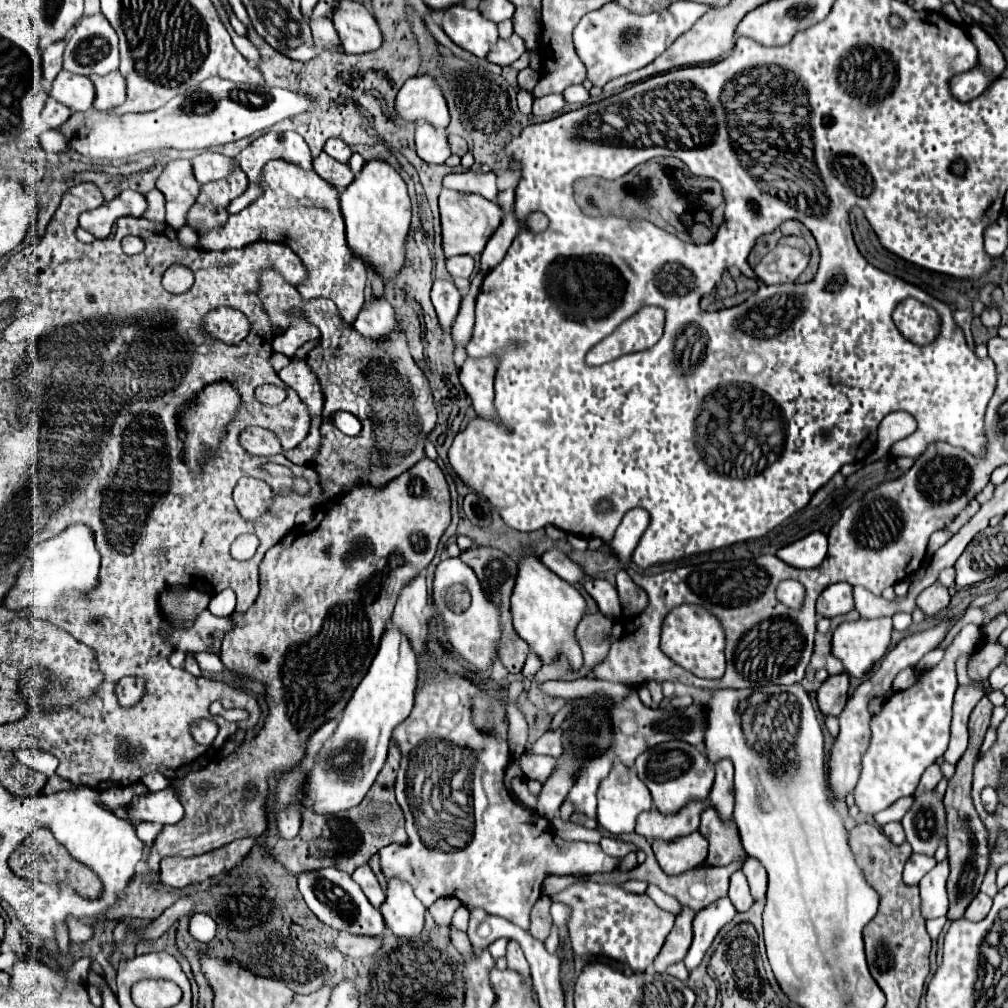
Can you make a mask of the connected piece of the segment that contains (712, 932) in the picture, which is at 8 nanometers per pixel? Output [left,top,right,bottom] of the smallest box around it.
[684,896,736,970]

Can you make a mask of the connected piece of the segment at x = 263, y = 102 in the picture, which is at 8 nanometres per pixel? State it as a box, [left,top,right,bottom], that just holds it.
[58,78,314,160]

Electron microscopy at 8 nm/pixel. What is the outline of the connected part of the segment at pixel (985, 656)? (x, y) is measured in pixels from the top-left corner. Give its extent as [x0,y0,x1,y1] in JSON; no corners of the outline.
[968,644,1006,682]

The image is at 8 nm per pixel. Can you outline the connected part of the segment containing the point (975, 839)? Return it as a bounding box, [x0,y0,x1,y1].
[944,696,994,920]

